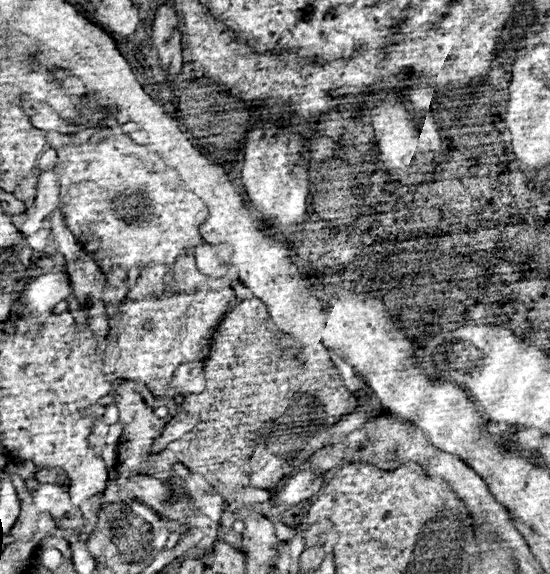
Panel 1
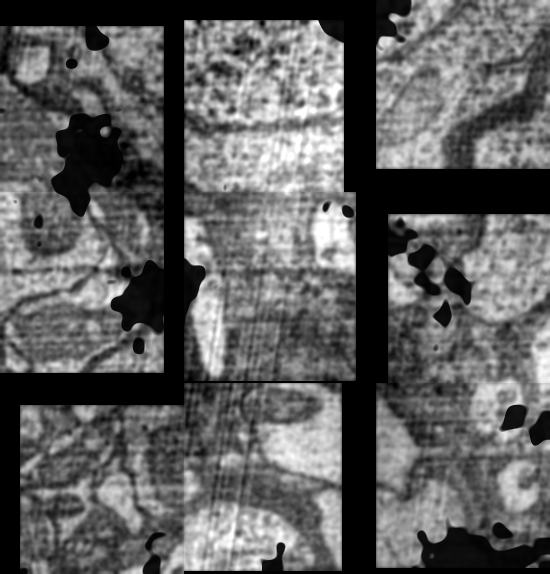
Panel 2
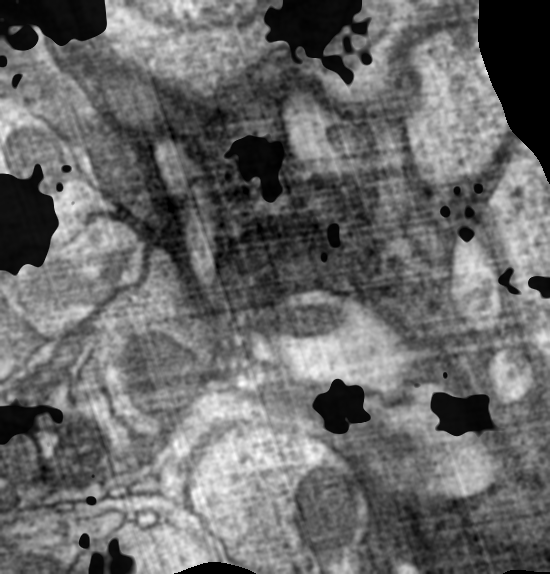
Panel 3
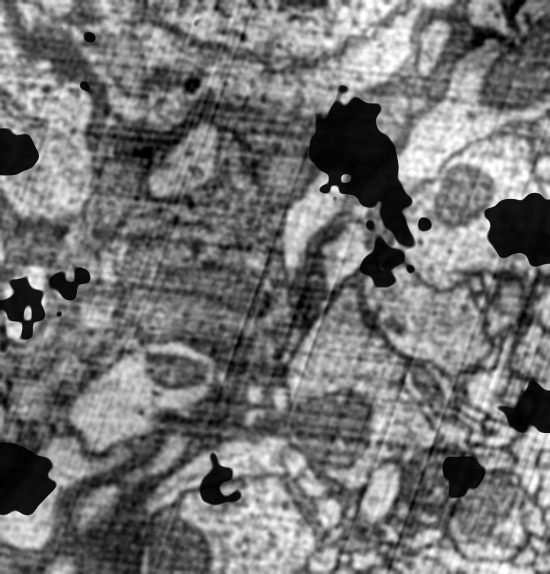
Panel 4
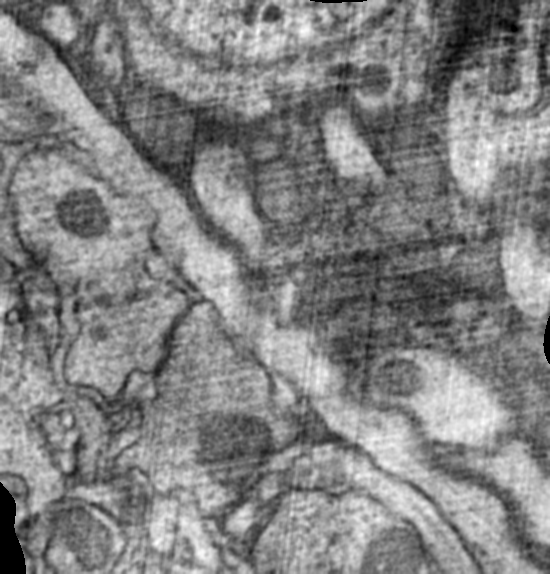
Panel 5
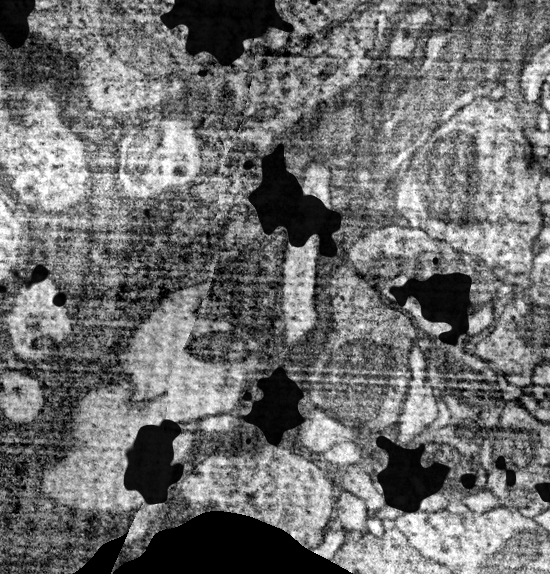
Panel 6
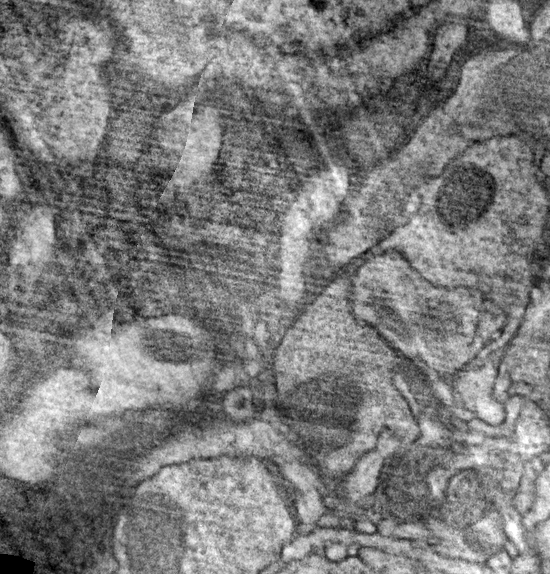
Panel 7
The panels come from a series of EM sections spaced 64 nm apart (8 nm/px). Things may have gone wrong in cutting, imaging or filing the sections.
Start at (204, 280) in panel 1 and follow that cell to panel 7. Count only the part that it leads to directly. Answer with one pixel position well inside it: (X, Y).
(435, 325)

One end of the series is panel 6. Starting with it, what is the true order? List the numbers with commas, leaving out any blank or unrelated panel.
6, 2, 3, 7, 4, 5, 1

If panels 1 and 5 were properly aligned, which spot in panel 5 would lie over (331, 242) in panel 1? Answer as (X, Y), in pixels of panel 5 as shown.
(281, 242)

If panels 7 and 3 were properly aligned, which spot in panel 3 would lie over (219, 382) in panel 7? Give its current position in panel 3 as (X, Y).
(271, 353)

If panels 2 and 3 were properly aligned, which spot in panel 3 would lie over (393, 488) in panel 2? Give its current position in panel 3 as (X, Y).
(379, 396)

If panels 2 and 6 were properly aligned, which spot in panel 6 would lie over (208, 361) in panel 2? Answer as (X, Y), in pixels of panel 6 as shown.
(296, 302)

